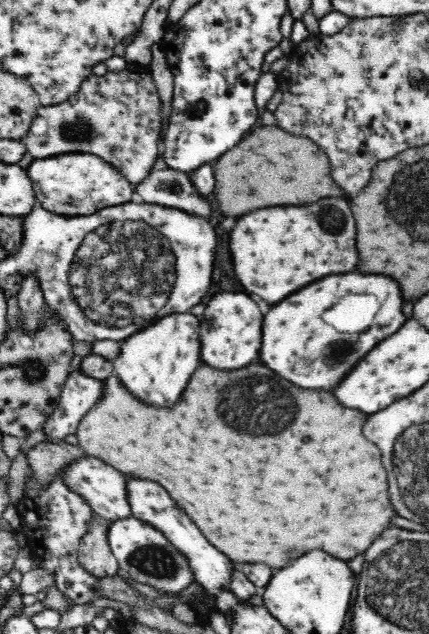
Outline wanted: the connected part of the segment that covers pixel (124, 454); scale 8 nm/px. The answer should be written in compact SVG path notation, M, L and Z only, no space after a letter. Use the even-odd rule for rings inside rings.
M205 363L199 364L197 371L191 375L189 385L185 387L181 399L173 407L151 407L137 397L131 395L131 391L119 380L117 375L109 376L102 380L103 391L99 401L81 419L77 433L78 445L85 451L87 456L93 456L111 467L117 469L121 474L147 481L155 481L163 485L169 495L181 505L181 509L197 523L197 527L207 535L207 539L219 547L227 557L233 561L243 561L243 563L265 563L269 567L285 567L287 561L297 559L299 555L313 551L313 549L323 549L337 559L353 559L355 555L363 553L371 543L373 537L377 537L383 529L389 527L389 519L395 517L395 509L389 503L387 495L387 473L381 465L381 451L369 443L361 429L363 421L367 415L361 411L343 407L333 393L317 393L317 391L299 391L299 387L291 387L283 377L275 375L271 369L265 369L263 363L259 367L247 365L237 371L223 371L209 367ZM255 411L259 419L243 419L243 415L250 417Z

